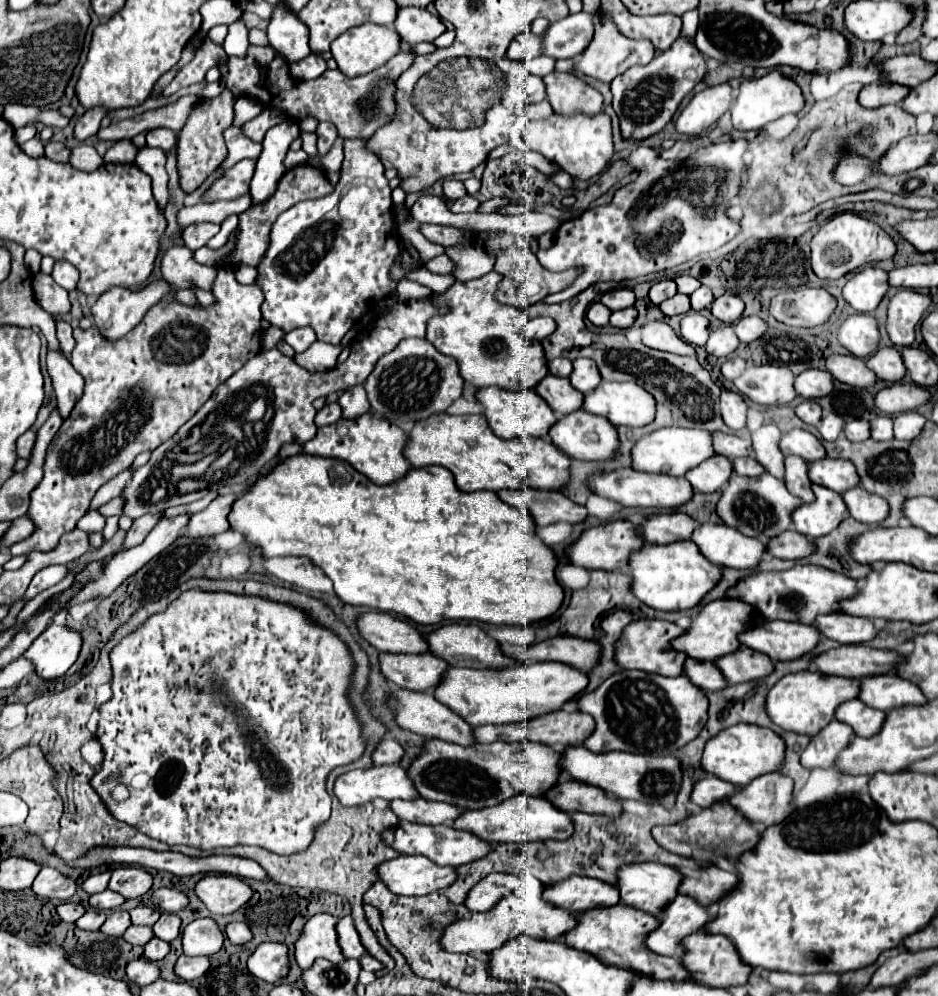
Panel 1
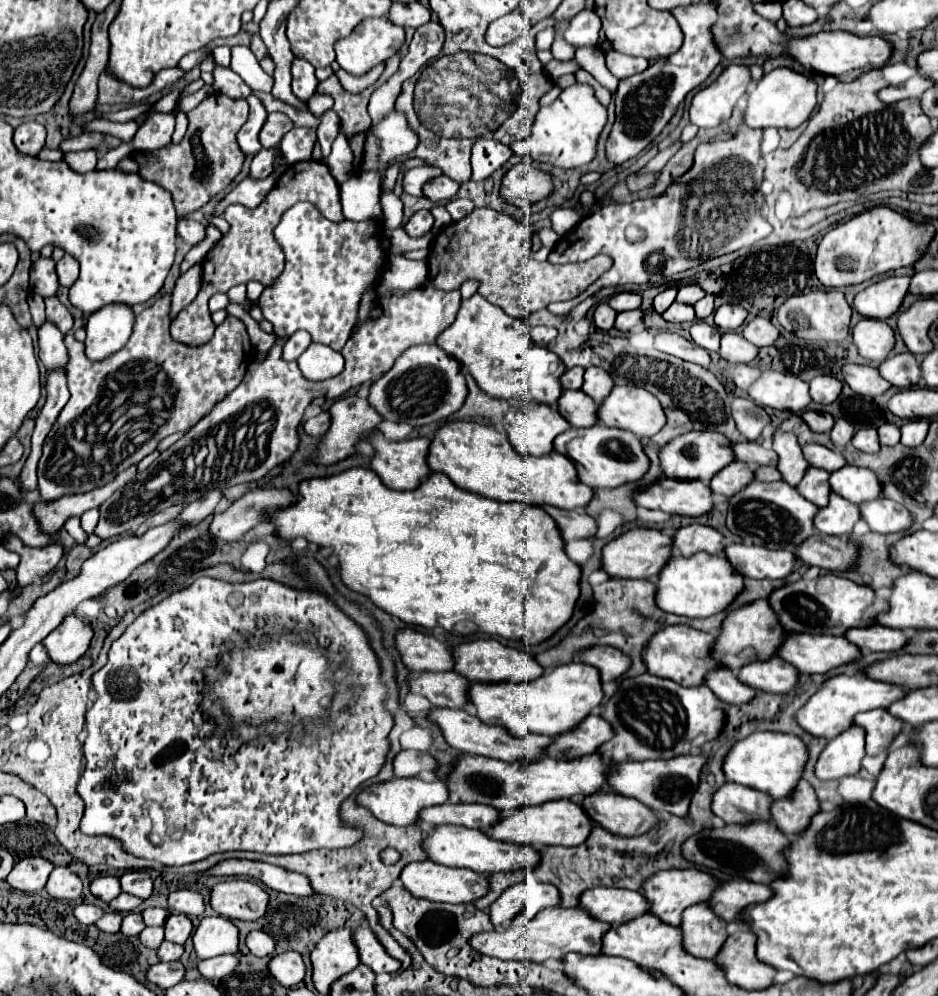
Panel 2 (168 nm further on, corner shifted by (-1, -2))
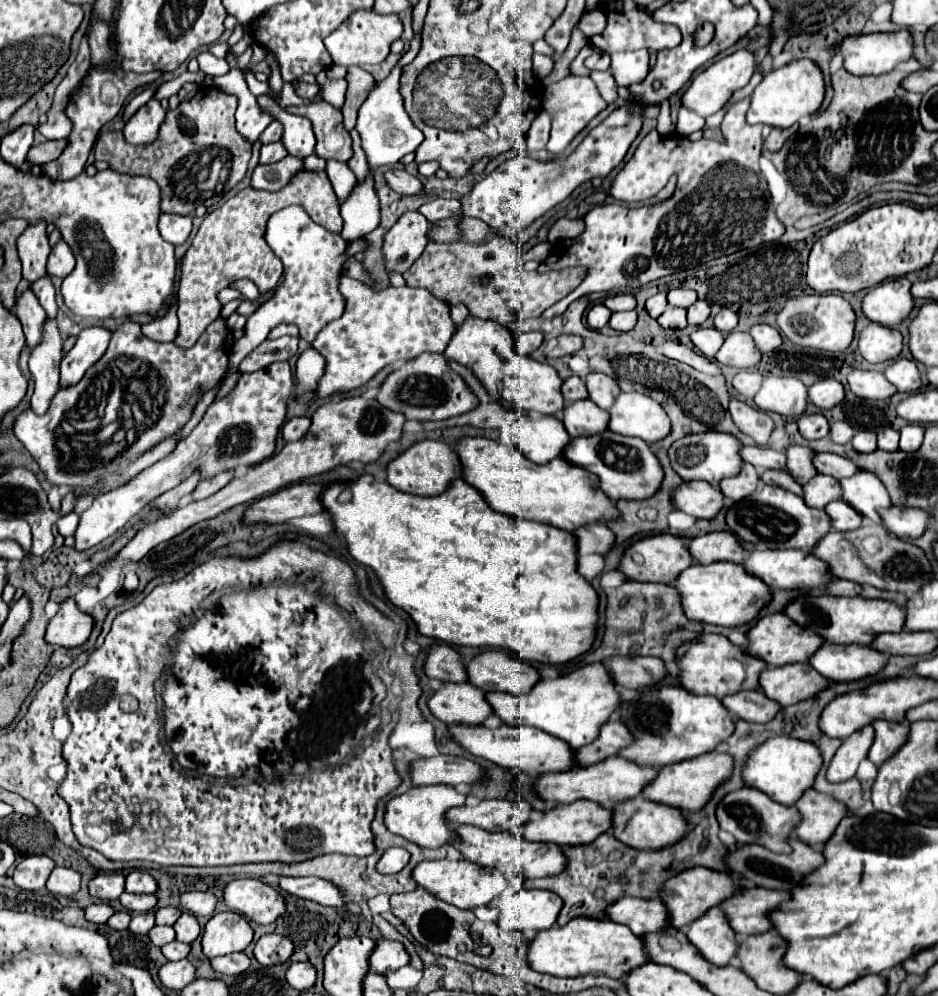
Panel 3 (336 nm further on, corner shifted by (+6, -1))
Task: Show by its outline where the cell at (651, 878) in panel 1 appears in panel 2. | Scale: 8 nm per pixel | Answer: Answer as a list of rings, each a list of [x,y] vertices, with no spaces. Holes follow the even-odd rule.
[[[698,868],[660,870],[660,872],[656,872],[656,874],[652,874],[650,878],[644,880],[642,894],[650,904],[650,908],[648,908],[650,914],[658,916],[662,922],[666,922],[670,926],[678,926],[680,918],[682,918],[682,910],[686,910],[686,906],[706,902],[710,898],[710,894],[714,892],[714,888],[716,888],[714,878],[710,874],[698,870]]]

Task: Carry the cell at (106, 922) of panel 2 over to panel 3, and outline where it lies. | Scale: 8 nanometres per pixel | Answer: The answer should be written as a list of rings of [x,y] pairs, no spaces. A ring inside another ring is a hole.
[[[117,911],[109,921],[107,921],[107,925],[111,927],[111,929],[127,929],[129,927],[129,923],[131,923],[131,913],[129,911]]]

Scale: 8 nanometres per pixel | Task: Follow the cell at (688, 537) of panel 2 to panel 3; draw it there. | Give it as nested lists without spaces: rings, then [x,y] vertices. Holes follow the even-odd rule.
[[[707,533],[689,541],[689,551],[693,555],[693,563],[715,563],[715,561],[731,561],[743,563],[745,549],[737,541],[733,533]]]

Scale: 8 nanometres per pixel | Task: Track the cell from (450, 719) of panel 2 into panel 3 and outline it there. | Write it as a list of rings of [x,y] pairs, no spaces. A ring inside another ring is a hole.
[[[455,725],[449,727],[455,741],[463,745],[469,753],[483,757],[503,769],[515,769],[523,773],[561,773],[563,769],[571,769],[575,761],[571,761],[571,753],[575,753],[573,747],[569,747],[565,741],[535,729],[535,727],[509,727],[501,725],[499,729],[489,729],[485,725],[479,727],[467,727],[467,725]]]

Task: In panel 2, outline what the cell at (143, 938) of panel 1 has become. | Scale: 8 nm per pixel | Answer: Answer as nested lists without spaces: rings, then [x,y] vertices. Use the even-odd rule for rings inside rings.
[[[144,928],[142,934],[138,934],[138,940],[142,940],[146,948],[158,948],[164,940],[164,932],[162,928]]]

